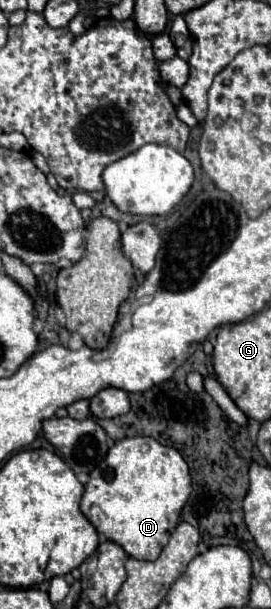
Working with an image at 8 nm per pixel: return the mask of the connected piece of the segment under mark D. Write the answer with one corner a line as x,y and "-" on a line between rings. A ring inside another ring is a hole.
132,436
116,440
102,464
90,472
90,482
86,484
80,510
100,534
122,546
128,556
136,560
156,560
162,548
168,544
168,538
180,520
182,506
186,504
190,492
192,478
188,472
188,464
176,448
162,446
148,436

